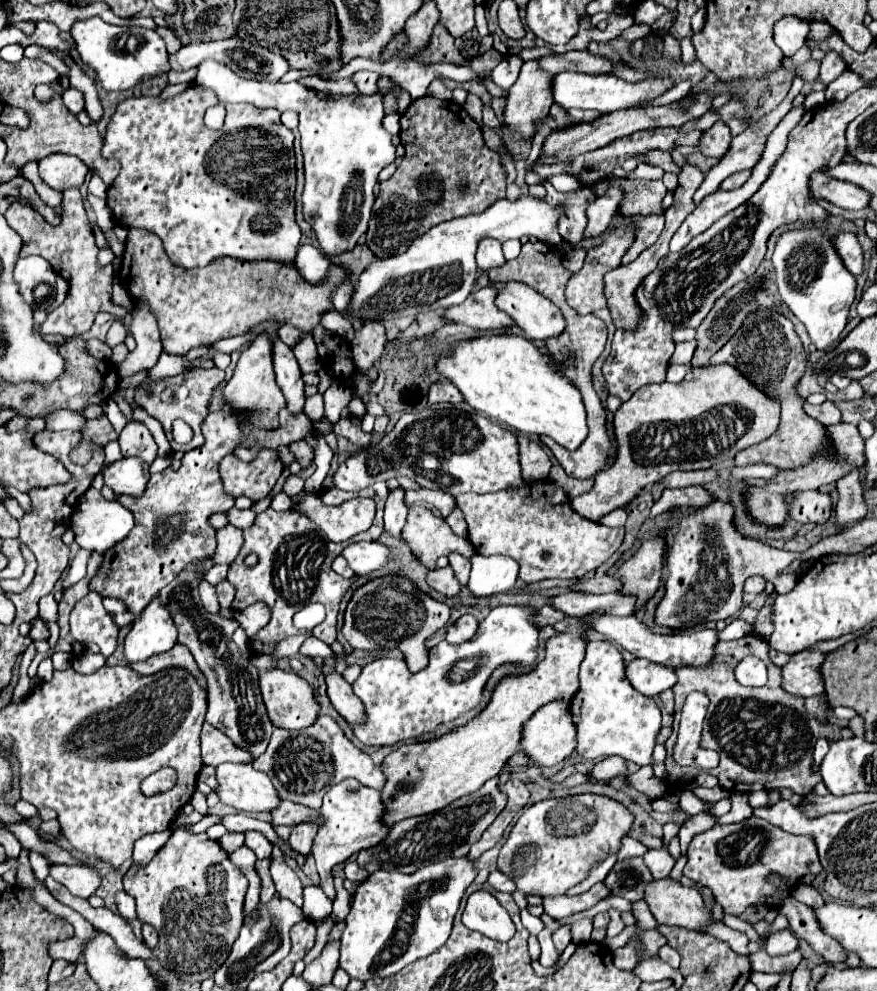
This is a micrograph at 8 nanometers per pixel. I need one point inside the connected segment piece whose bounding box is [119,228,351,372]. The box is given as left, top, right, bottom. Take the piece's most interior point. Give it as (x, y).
(196, 307)

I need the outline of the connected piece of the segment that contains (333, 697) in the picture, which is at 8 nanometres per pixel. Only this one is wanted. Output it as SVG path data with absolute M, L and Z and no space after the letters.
M333 672L325 678L327 682L327 696L333 704L333 708L351 724L351 722L363 722L363 718L367 718L363 704L359 702L359 698L355 696L353 688L349 682L343 680L341 674Z

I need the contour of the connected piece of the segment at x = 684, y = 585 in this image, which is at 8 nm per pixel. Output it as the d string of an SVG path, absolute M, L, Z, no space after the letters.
M715 500L709 506L697 508L695 514L685 514L679 508L671 510L667 538L667 592L657 606L655 622L675 630L703 620L727 620L735 616L741 608L743 582L749 576L769 574L769 580L773 582L795 558L801 556L741 536L733 526L733 506L725 500Z

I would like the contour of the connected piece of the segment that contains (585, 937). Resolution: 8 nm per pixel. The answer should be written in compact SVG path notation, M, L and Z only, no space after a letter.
M583 918L583 920L577 920L571 924L571 940L575 944L585 944L591 940L591 930L593 930L593 924L591 920Z

